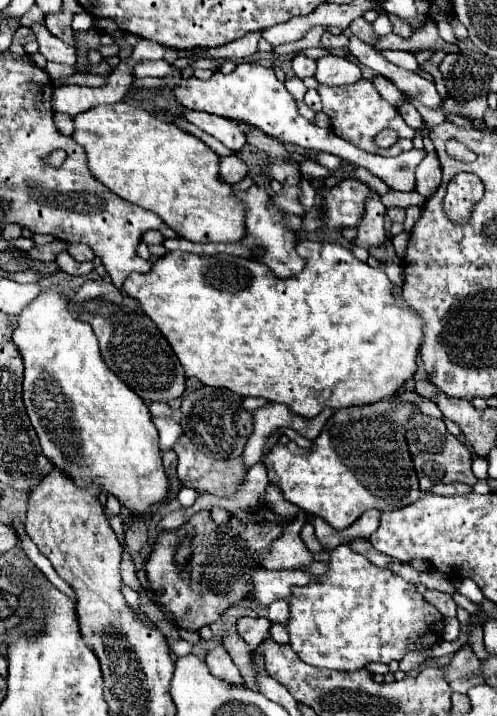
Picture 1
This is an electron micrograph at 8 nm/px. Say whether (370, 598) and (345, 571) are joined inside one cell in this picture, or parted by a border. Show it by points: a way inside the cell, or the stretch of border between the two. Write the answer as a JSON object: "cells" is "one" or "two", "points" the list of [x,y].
{"cells":"one","points":[[364,581]]}

